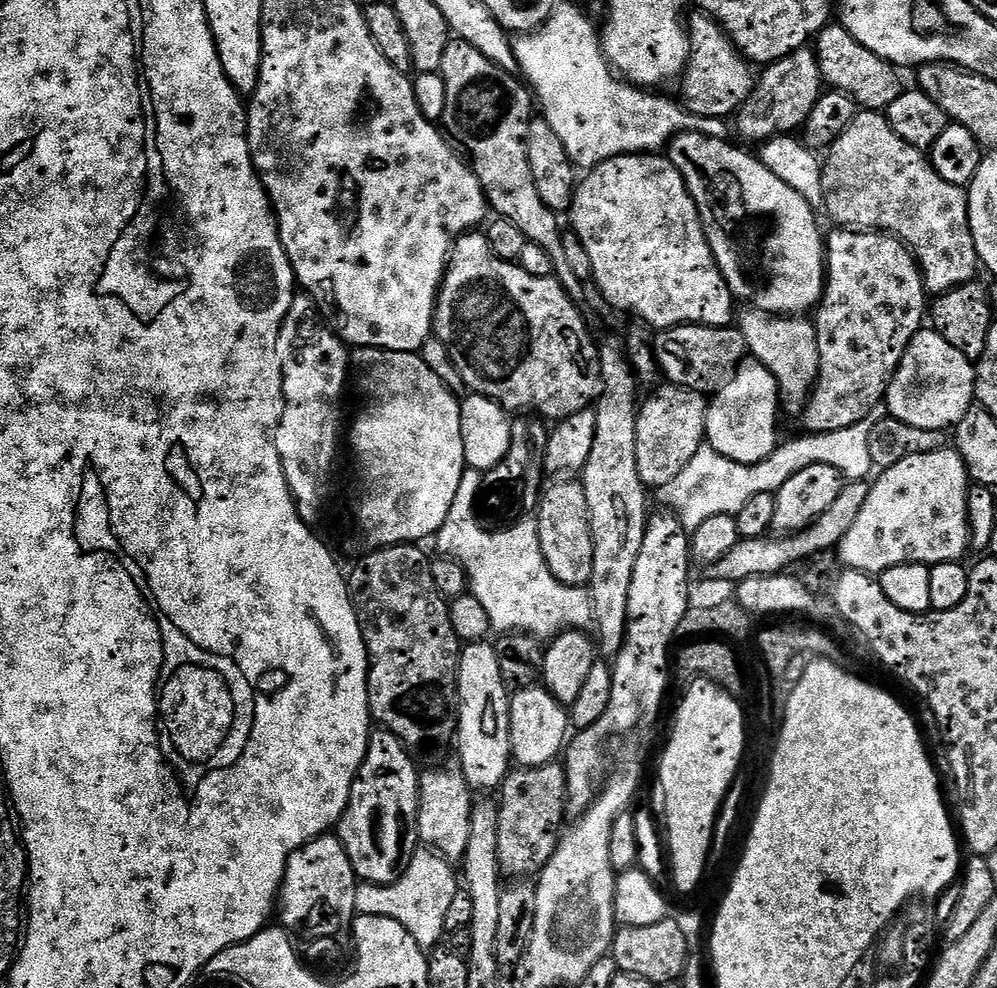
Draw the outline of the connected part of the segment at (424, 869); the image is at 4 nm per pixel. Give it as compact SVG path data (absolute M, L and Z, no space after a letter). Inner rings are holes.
M423 846L417 847L416 852L408 860L408 867L400 873L400 877L393 884L365 884L363 882L356 885L356 912L361 916L385 916L394 918L418 942L418 946L425 950L432 950L443 936L446 936L444 923L446 914L450 907L450 901L454 899L454 894L458 890L458 876L452 872L447 860L443 860L440 855L432 849Z

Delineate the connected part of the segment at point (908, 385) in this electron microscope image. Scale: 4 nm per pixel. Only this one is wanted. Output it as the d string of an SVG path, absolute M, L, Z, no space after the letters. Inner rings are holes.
M922 330L912 341L902 358L902 362L896 368L892 381L888 384L886 408L890 411L891 419L901 420L910 426L922 426L922 430L955 429L960 419L974 406L976 400L976 364L962 354L962 350L954 350L942 334L931 330Z

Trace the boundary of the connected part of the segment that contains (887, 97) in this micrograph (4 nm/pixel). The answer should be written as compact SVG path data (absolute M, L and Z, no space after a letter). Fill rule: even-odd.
M839 22L829 23L815 37L814 51L816 61L820 63L820 73L829 89L845 92L861 109L883 113L898 98L902 91L897 65L889 60L878 58L874 50L866 50L850 30L846 30Z

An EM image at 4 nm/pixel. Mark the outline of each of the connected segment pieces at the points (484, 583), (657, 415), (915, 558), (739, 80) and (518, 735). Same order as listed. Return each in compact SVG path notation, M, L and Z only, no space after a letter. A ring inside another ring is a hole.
M465 467L462 486L458 486L458 494L454 494L454 506L450 506L450 514L446 514L446 522L442 522L434 543L439 555L449 556L466 570L470 594L478 598L486 614L490 614L493 629L500 634L526 632L537 638L587 629L593 623L593 597L587 596L584 588L566 586L550 574L546 558L542 558L535 519L496 530L500 532L487 532L476 521L481 491L481 473Z
M675 386L663 387L657 387L657 392L645 404L644 401L640 404L636 413L638 478L642 478L648 490L659 490L674 482L706 440L704 431L709 401L705 393Z
M947 447L938 450L934 454L914 454L914 458L902 458L902 462L898 462L898 466L890 466L883 469L871 481L871 485L872 489L866 498L866 506L862 506L862 514L858 514L858 522L854 522L850 534L846 534L846 538L842 538L842 542L838 546L841 565L844 568L852 568L856 572L879 574L890 570L894 566L902 566L903 564L926 564L931 566L933 564L950 562L951 560L960 562L965 559L963 557L964 551L969 551L970 548L970 541L968 539L968 511L966 510L970 481L968 479L968 471L964 465L964 459L960 457L959 452L953 450L951 447Z
M696 14L692 24L690 20L690 43L692 54L687 68L684 69L683 77L679 81L679 84L681 83L680 92L684 95L683 107L694 116L705 116L706 118L728 118L739 112L754 87L753 65L740 55L740 51L733 46L731 38L726 35L719 22L707 14Z
M542 686L519 689L510 700L510 742L513 761L521 768L551 764L565 751L570 736L570 712Z

